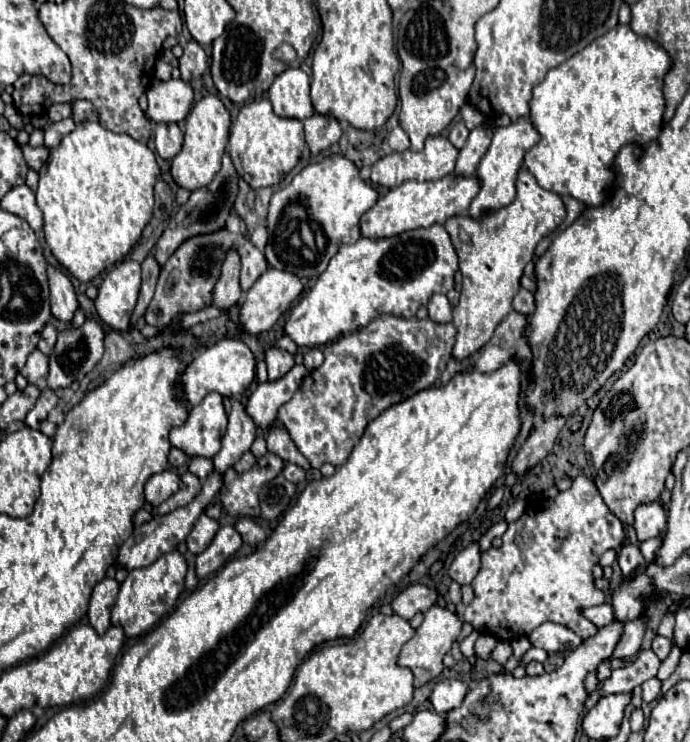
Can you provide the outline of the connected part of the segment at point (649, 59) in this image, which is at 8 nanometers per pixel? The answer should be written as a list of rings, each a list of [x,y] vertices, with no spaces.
[[[617,25],[609,33],[591,41],[583,51],[569,57],[559,67],[551,69],[543,83],[533,89],[531,121],[541,133],[541,141],[525,155],[525,167],[537,175],[537,183],[561,197],[575,197],[587,205],[601,205],[611,193],[615,173],[611,171],[613,159],[627,143],[647,145],[657,139],[663,127],[665,97],[663,77],[671,69],[669,53],[649,37],[639,37],[629,25]]]

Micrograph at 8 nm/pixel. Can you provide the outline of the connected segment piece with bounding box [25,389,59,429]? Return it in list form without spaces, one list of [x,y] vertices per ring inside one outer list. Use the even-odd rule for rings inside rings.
[[[43,389],[41,391],[41,397],[37,399],[37,403],[35,403],[35,407],[27,413],[27,419],[25,419],[25,425],[29,425],[29,427],[33,427],[33,429],[37,429],[39,427],[39,423],[43,421],[43,419],[47,419],[47,415],[49,415],[49,411],[57,405],[57,395],[55,395],[55,391],[51,391],[51,389]]]

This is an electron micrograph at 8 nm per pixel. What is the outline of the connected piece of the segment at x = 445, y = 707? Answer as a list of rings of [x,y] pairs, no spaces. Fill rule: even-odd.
[[[443,679],[435,685],[429,701],[439,715],[447,715],[451,709],[459,707],[465,699],[465,693],[469,691],[465,681],[459,679]]]

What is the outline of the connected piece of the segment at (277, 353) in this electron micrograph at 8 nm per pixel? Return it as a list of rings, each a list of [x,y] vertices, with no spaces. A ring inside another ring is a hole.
[[[271,347],[265,353],[265,361],[267,361],[267,371],[269,371],[271,381],[283,377],[295,365],[293,355],[289,351],[283,351],[283,349],[277,349],[277,347]]]

